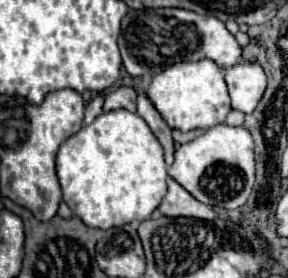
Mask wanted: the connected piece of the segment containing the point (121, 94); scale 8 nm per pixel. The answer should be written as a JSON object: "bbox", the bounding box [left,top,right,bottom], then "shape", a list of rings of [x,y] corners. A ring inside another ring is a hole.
{"bbox":[104,87,136,111],"shape":[[[120,87],[112,93],[106,95],[104,99],[104,111],[114,111],[114,109],[128,109],[128,111],[136,111],[136,91],[132,87]]]}

